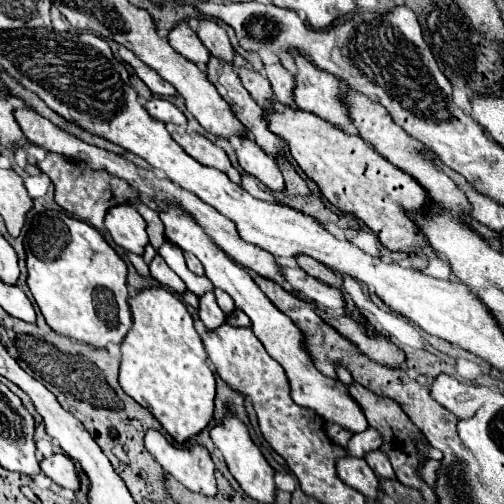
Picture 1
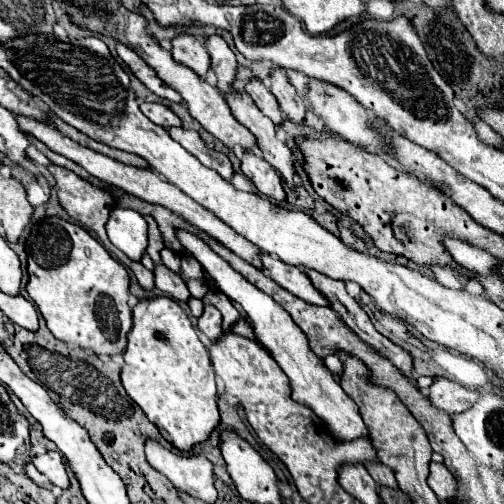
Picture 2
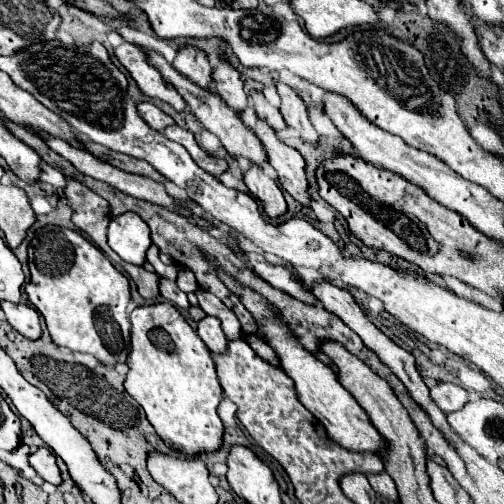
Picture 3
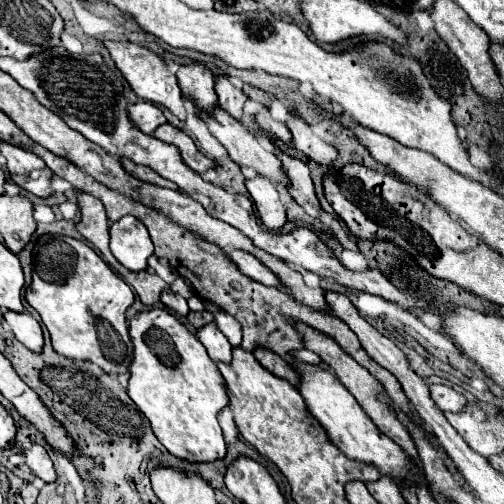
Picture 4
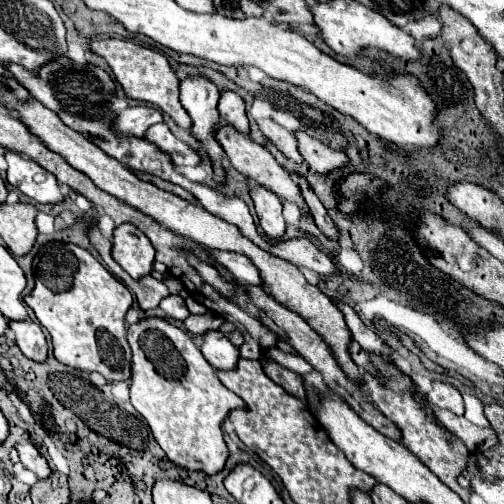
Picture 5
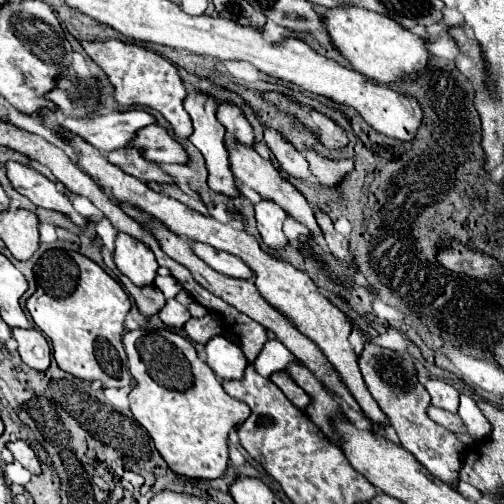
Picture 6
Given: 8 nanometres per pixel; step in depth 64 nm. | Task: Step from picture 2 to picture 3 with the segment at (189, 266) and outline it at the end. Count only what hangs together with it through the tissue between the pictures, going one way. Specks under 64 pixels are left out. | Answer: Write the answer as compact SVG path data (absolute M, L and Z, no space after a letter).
M178 268L176 284L178 284L178 288L180 288L184 294L192 294L192 292L196 292L196 290L198 290L194 282L196 282L196 280L194 280L192 272L184 272L184 268Z

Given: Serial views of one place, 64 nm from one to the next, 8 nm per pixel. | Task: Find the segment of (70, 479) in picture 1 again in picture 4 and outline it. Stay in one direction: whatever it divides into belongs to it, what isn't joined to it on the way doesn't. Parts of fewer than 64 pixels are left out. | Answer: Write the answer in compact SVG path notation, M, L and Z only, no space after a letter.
M32 444L30 448L24 450L24 458L26 458L26 466L28 466L38 478L42 478L44 482L56 480L56 472L54 472L52 460L50 460L50 456L46 454L46 450L44 450L42 446Z

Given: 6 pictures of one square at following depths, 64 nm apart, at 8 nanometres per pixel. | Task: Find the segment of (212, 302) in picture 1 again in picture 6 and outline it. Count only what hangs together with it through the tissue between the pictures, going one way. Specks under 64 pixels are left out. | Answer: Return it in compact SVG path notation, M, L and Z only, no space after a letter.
M214 336L206 344L206 358L208 366L220 380L242 380L248 360L238 344L230 342L224 336Z

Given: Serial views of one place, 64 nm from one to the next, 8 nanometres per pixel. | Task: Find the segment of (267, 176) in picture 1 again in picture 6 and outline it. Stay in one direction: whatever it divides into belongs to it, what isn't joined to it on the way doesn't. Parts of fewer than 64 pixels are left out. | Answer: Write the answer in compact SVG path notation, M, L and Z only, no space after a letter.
M260 200L254 208L256 208L256 224L262 236L262 242L274 254L278 254L288 246L288 238L282 232L282 224L286 220L284 210L278 204L272 204L270 200Z

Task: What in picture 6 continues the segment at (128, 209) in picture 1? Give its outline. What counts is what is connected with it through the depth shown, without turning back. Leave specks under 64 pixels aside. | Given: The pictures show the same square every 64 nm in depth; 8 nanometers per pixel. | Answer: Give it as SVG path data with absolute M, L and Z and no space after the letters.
M120 232L116 236L116 250L114 250L114 262L118 270L132 280L134 286L144 288L152 286L154 278L158 276L158 262L154 254L140 244L138 240L132 240L128 234Z

